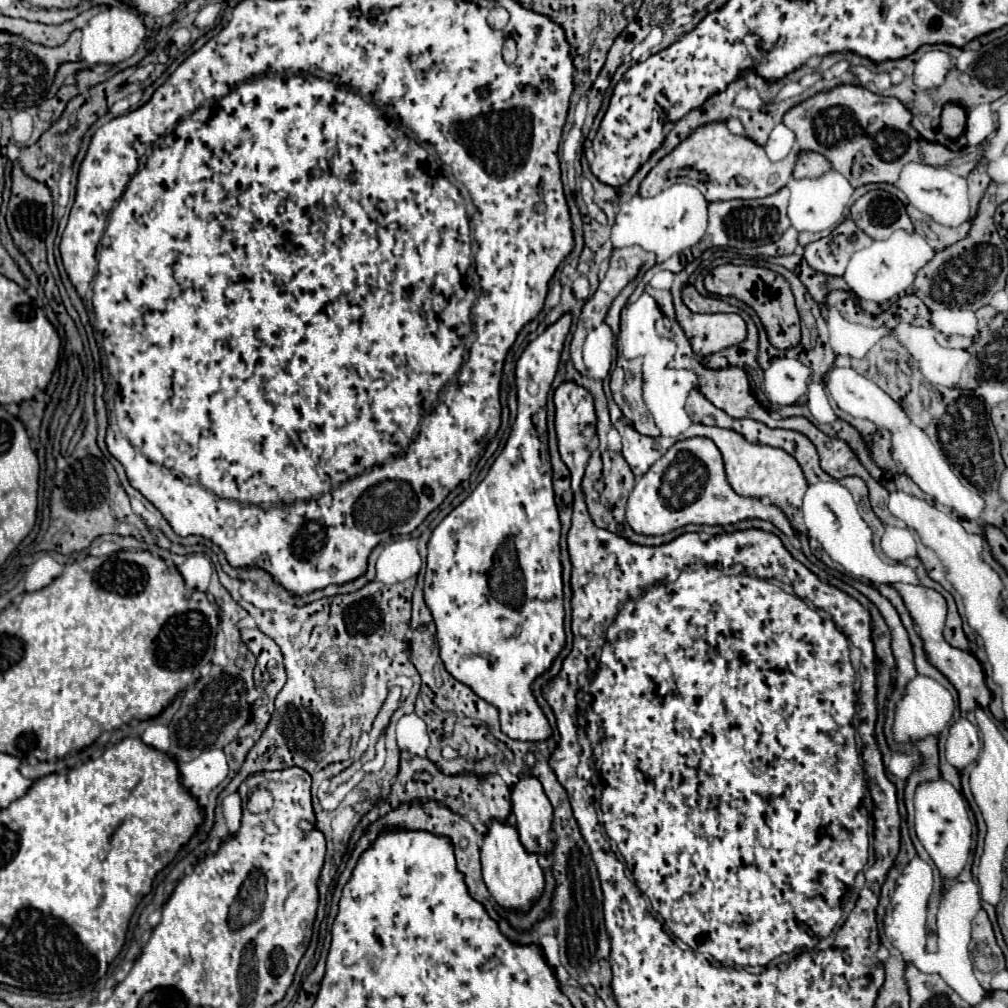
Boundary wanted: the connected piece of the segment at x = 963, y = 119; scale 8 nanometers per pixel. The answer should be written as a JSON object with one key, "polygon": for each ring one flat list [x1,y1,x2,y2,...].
{"polygon":[[947,104,941,112,941,124,939,130,947,136,947,138,957,138,965,132,967,126,967,112,965,108,961,108,959,104]]}

